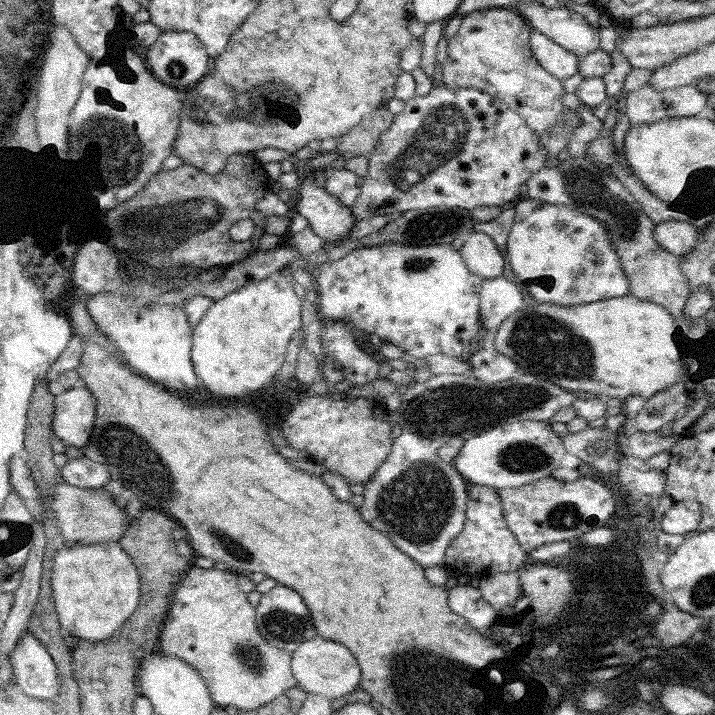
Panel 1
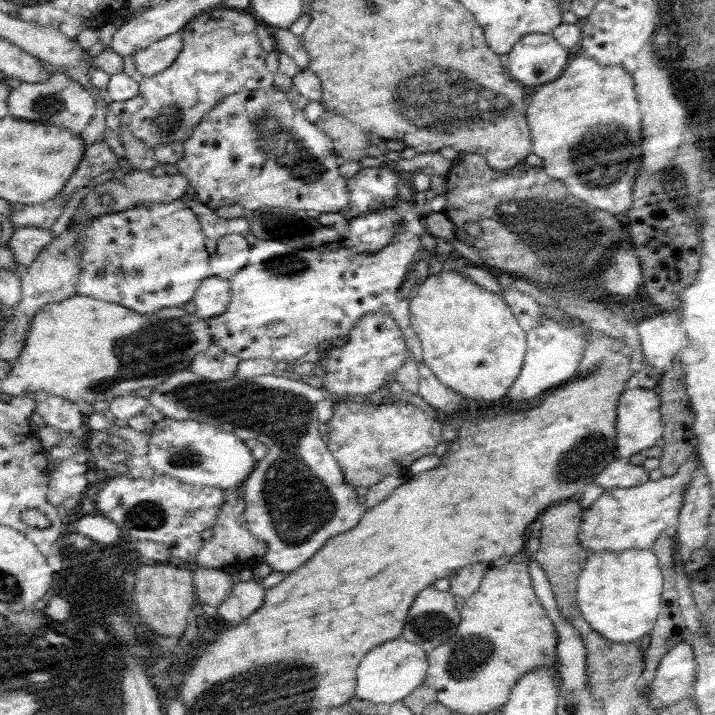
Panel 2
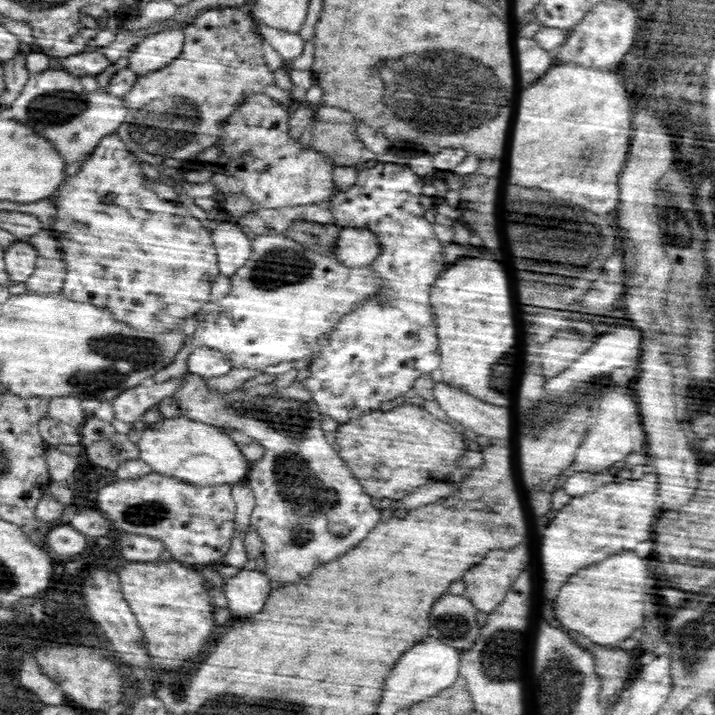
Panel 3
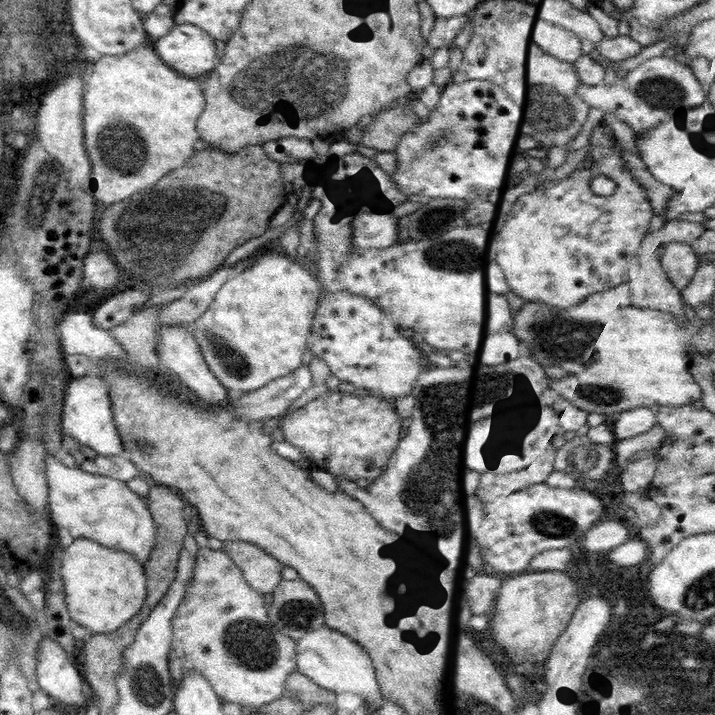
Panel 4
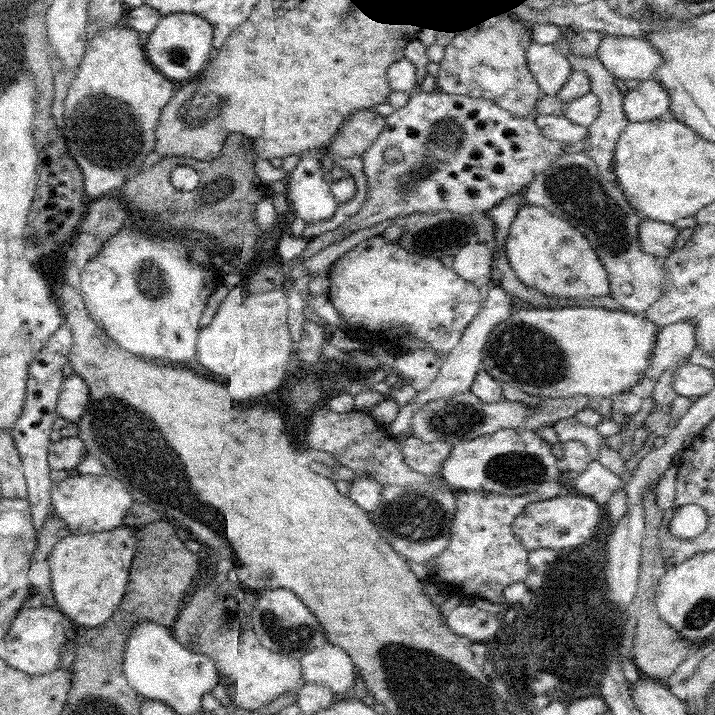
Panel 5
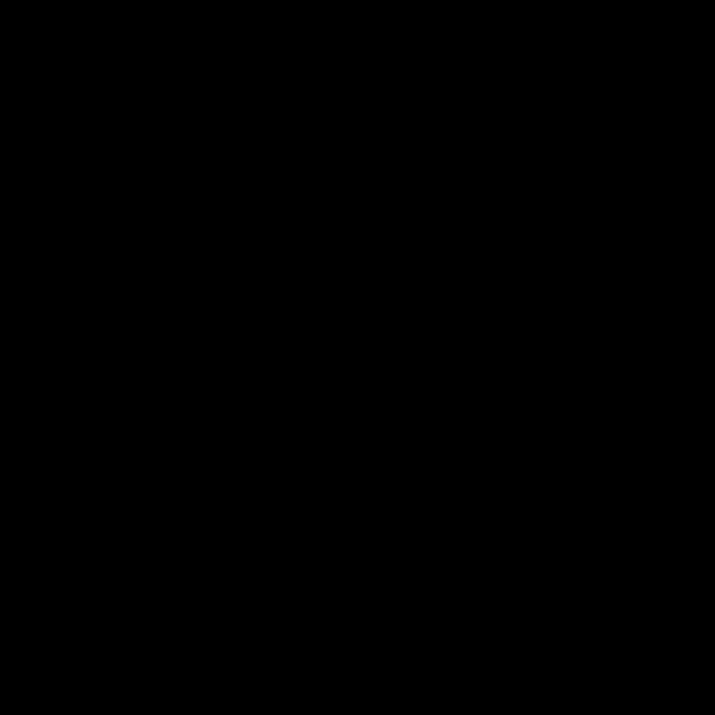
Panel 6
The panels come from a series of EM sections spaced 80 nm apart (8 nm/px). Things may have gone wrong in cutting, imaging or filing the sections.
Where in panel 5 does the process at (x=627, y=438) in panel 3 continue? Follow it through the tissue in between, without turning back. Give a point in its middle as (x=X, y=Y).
(x=74, y=395)

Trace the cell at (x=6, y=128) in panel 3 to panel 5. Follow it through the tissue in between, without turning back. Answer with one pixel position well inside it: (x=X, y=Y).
(x=664, y=170)

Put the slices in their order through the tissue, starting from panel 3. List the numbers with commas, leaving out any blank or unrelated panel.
3, 4, 2, 1, 5

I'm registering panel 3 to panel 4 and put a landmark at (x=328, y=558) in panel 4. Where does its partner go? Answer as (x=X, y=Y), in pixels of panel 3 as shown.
(x=420, y=570)

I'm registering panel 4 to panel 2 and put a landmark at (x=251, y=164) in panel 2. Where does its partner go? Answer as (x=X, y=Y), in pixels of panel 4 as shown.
(x=479, y=153)

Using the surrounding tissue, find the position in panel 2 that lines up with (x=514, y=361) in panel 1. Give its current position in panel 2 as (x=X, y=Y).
(x=200, y=361)

